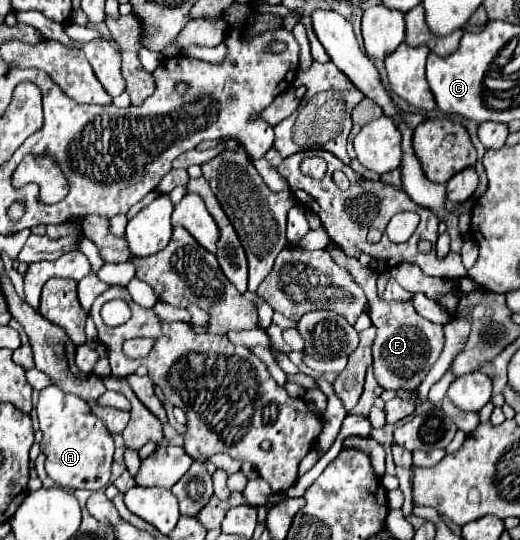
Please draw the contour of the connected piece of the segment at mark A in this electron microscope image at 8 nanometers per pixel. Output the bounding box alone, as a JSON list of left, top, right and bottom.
[36,387,114,489]

